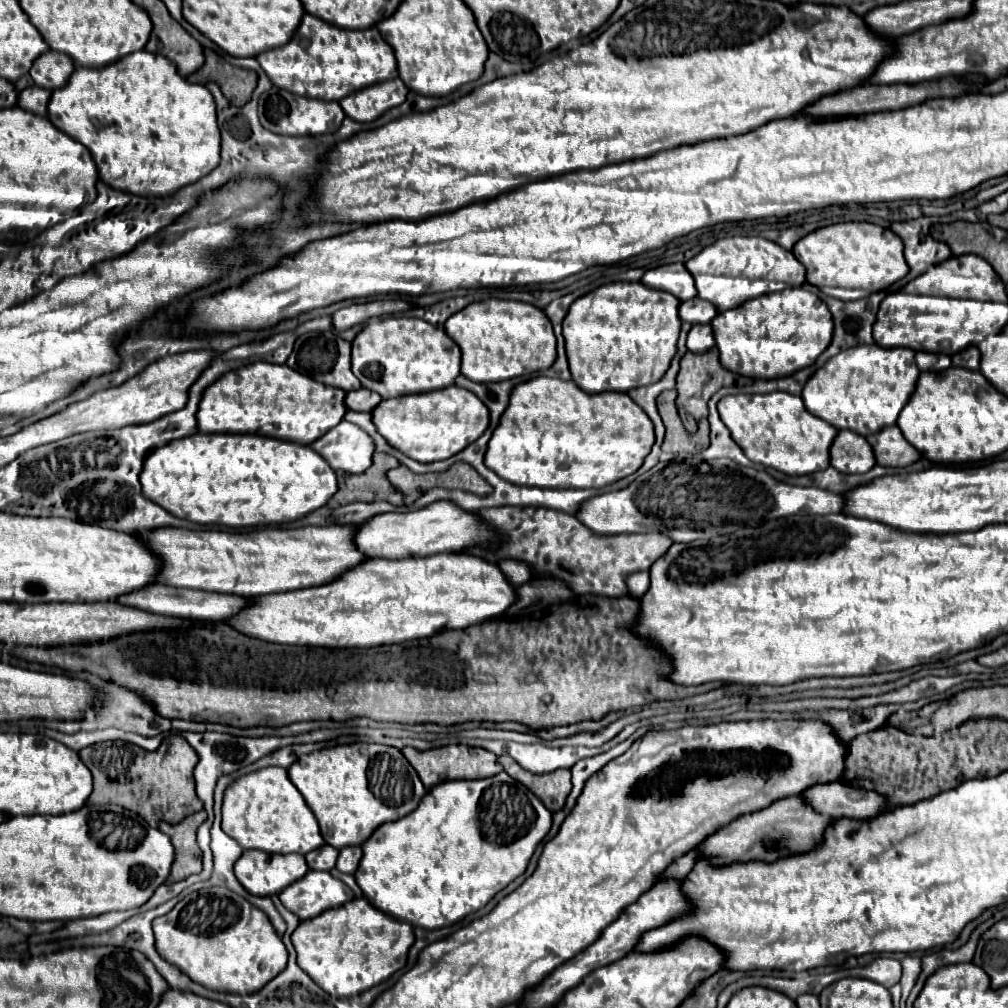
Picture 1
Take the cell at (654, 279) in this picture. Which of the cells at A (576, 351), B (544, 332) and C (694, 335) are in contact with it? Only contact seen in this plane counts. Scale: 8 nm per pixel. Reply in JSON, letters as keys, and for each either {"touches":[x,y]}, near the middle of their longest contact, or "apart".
{"A":{"touches":[661,289]},"B":"apart","C":"apart"}

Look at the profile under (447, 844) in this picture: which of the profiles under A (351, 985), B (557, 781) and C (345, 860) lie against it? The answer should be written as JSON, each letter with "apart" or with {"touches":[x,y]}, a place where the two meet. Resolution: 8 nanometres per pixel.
{"A":{"touches":[386,913]},"B":{"touches":[530,790]},"C":{"touches":[360,859]}}

